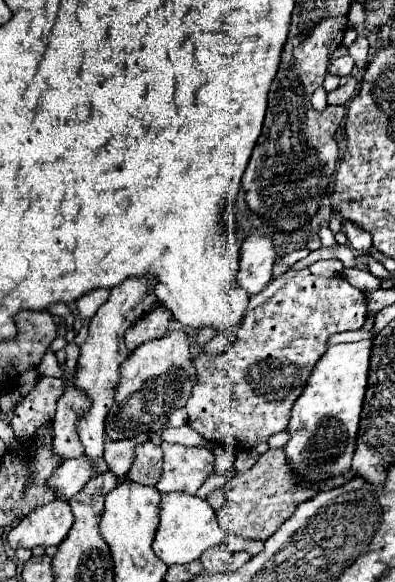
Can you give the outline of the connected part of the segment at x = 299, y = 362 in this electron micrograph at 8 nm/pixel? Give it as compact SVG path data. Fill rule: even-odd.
M302 269L298 271L286 285L282 285L266 303L258 305L256 309L250 309L246 311L244 315L244 321L240 325L240 331L238 331L238 337L236 341L230 345L230 349L222 355L206 355L206 353L198 353L196 357L192 357L192 363L194 363L194 369L196 369L196 385L192 387L192 395L190 399L186 401L186 411L188 411L188 425L192 429L196 429L202 437L206 437L208 441L227 447L246 447L246 449L252 449L256 447L260 441L268 441L270 435L278 433L278 431L284 431L288 427L288 421L290 421L290 411L292 411L292 405L294 401L300 397L300 393L304 391L304 385L316 365L316 361L324 355L326 351L326 341L330 335L334 333L340 333L340 331L356 331L364 325L366 321L366 295L360 293L360 289L352 287L344 277L330 277L330 279L324 279L324 277L316 277L312 275L308 269Z

